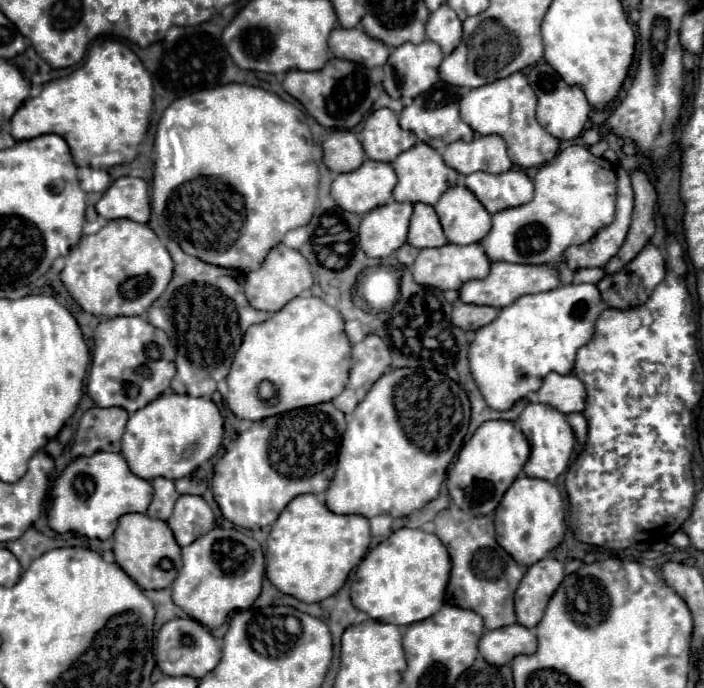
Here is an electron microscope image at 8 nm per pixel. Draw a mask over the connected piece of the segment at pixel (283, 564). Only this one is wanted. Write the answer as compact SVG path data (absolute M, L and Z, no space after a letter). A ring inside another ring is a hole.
M300 494L284 508L268 534L266 576L284 594L302 602L320 602L342 588L368 546L370 524L364 516L334 514L316 494Z

